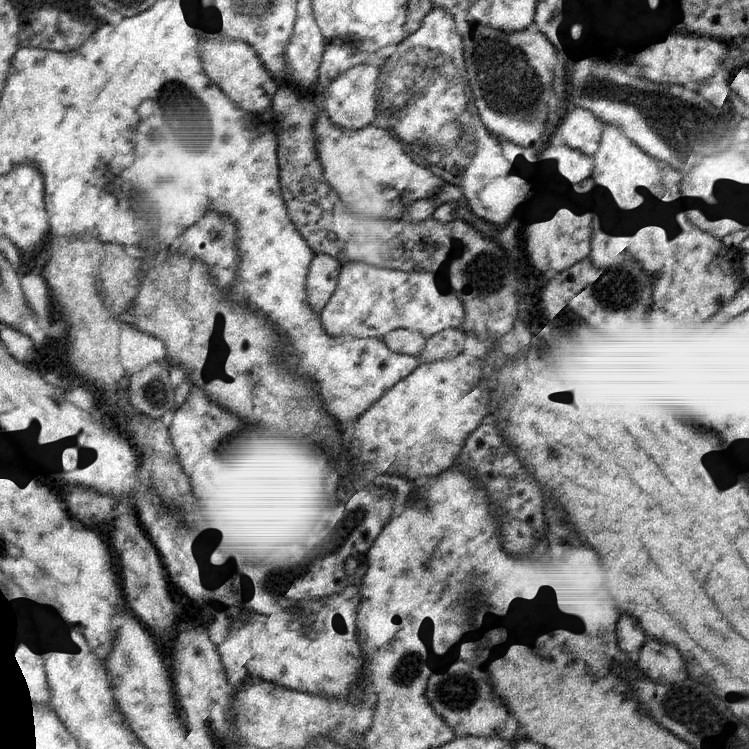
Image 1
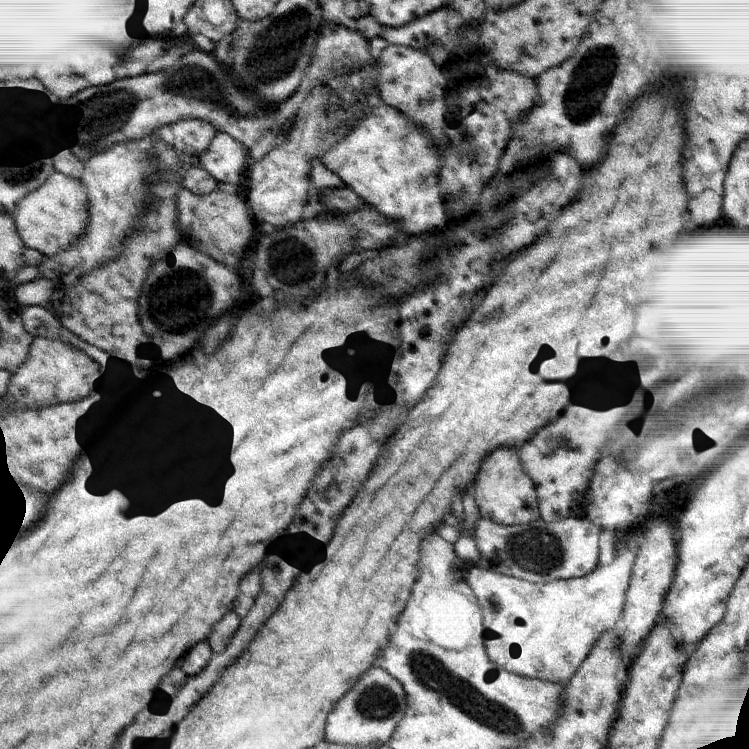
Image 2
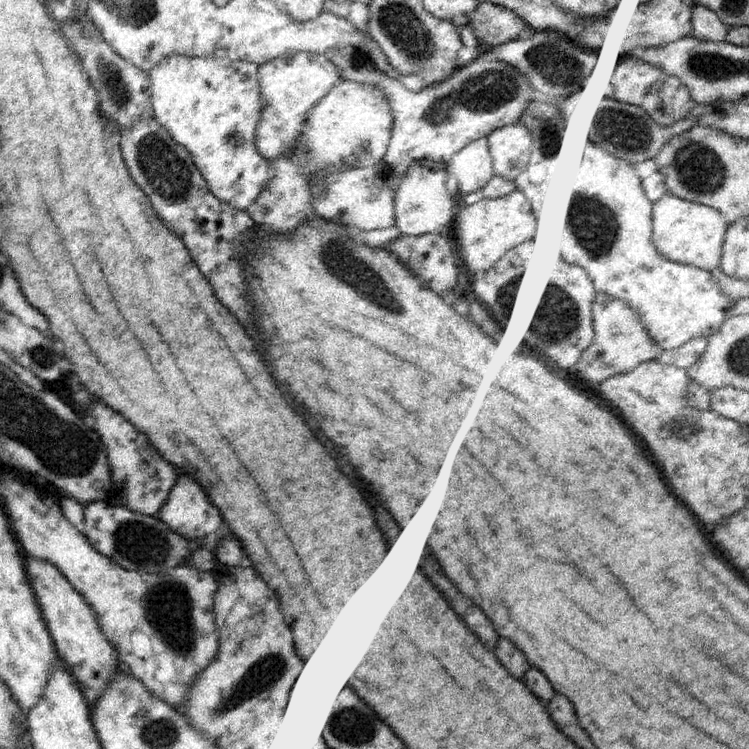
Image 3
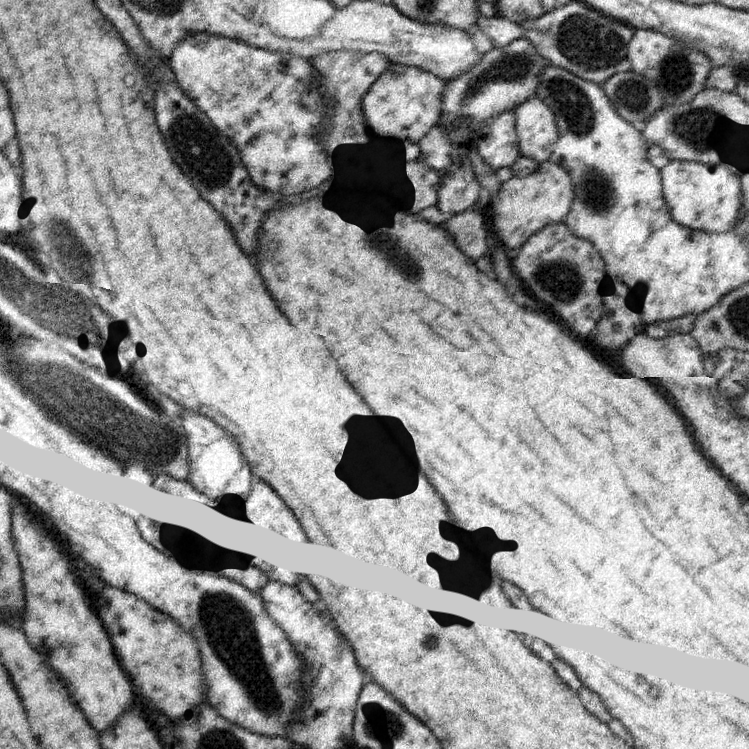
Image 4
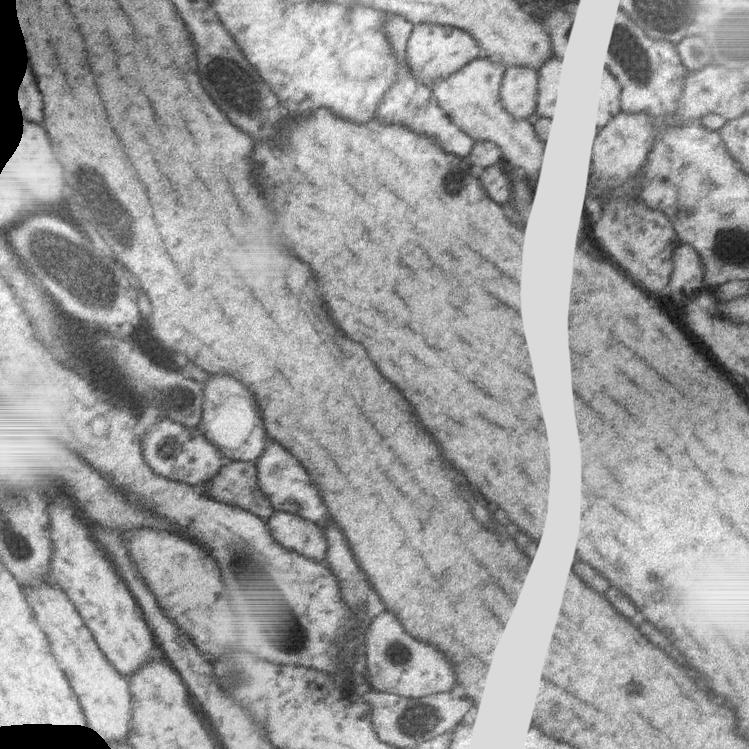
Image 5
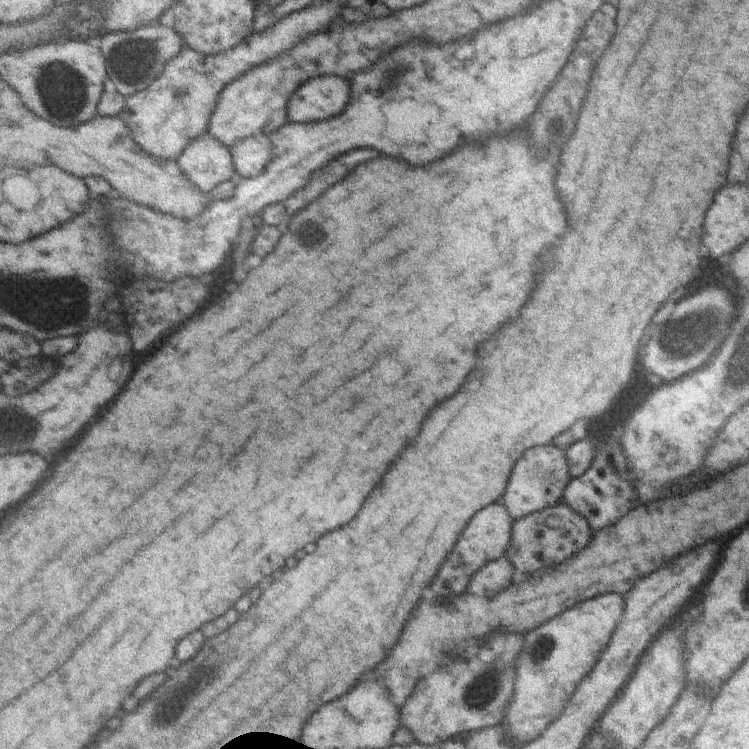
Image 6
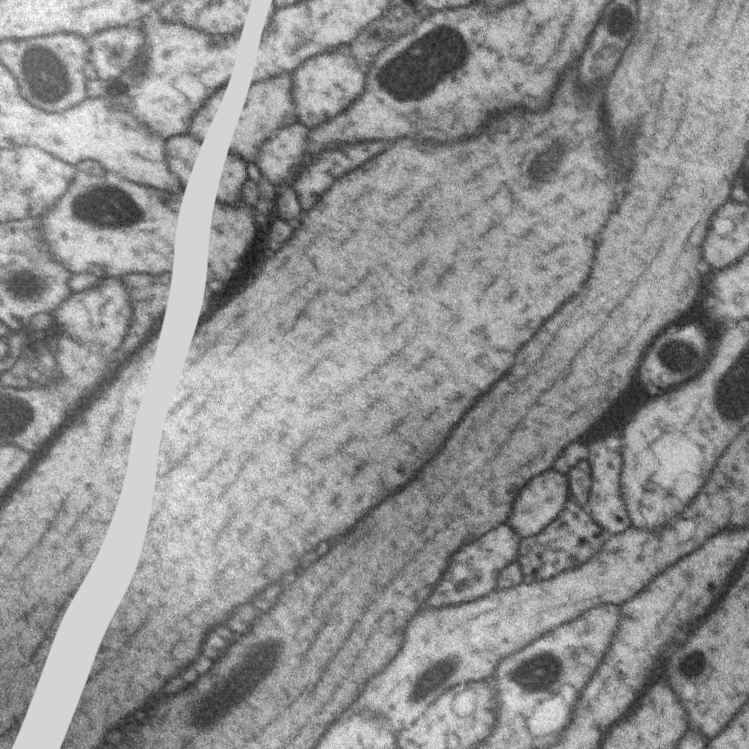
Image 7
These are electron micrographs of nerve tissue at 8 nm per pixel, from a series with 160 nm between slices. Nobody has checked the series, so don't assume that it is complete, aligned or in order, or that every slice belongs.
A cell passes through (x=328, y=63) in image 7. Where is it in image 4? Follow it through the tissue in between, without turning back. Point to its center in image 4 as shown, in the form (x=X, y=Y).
(x=403, y=104)

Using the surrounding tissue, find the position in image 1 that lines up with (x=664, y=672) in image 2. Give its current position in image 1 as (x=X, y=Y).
(x=150, y=710)

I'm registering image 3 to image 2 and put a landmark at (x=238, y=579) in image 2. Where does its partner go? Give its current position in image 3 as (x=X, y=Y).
(x=489, y=597)

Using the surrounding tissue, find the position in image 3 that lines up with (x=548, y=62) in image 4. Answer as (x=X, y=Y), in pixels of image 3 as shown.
(x=516, y=84)

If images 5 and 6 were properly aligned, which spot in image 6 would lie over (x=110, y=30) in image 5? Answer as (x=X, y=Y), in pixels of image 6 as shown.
(x=657, y=86)

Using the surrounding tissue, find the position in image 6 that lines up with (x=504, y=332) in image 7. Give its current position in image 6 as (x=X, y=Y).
(x=478, y=335)

